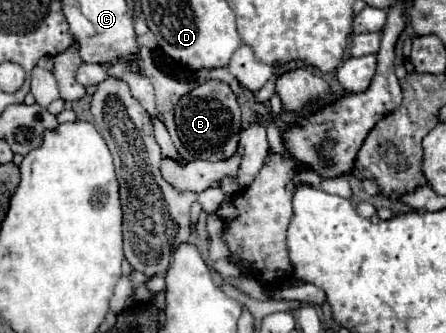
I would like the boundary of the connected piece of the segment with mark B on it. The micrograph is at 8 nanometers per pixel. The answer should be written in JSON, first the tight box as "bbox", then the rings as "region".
{"bbox":[176,81,242,161],"region":[[[206,81],[204,85],[186,93],[176,107],[176,125],[180,141],[196,159],[218,161],[234,155],[242,127],[240,127],[240,107],[228,83]]]}

